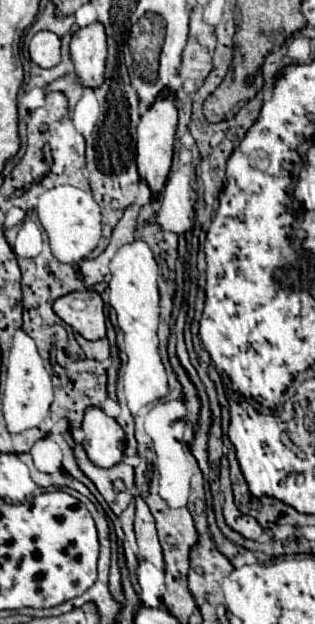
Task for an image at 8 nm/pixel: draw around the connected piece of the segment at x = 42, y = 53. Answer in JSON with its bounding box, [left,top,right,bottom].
[30,31,60,69]

